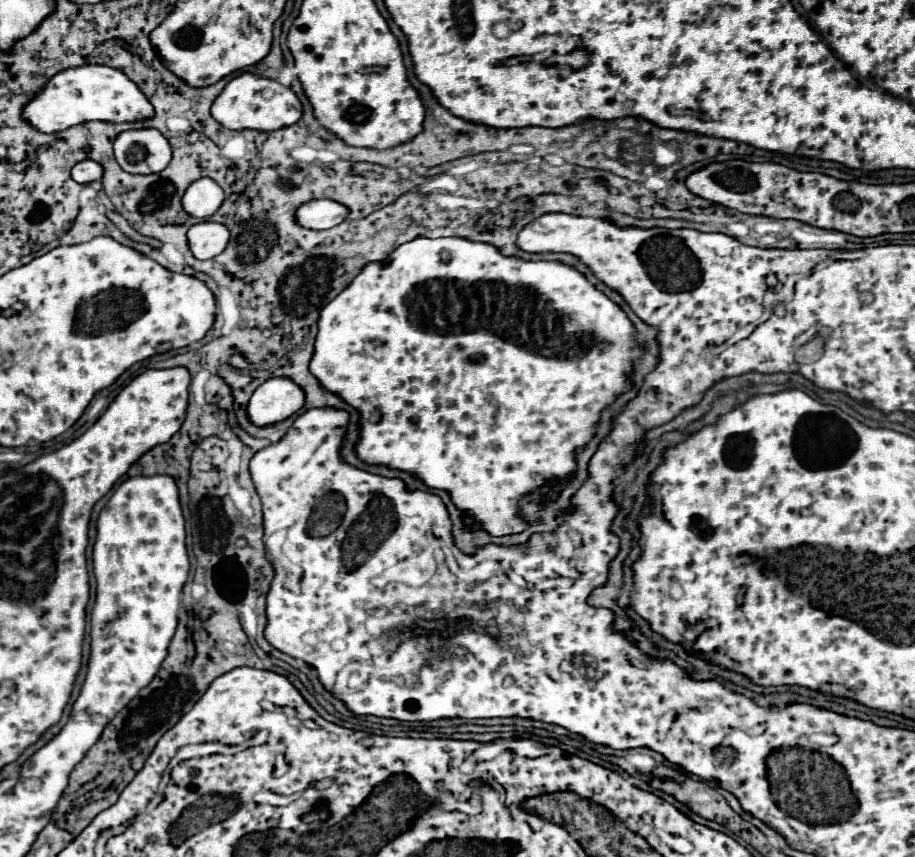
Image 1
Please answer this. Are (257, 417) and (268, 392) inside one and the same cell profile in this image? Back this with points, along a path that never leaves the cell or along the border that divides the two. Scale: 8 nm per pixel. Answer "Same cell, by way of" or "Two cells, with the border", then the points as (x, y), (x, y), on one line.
Same cell, by way of (256, 401)

